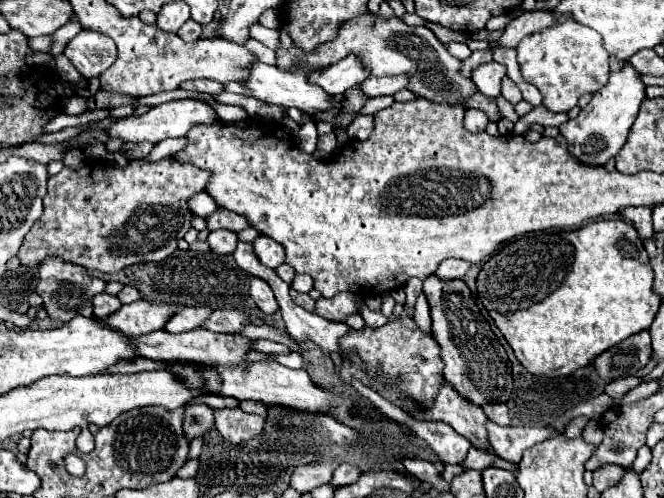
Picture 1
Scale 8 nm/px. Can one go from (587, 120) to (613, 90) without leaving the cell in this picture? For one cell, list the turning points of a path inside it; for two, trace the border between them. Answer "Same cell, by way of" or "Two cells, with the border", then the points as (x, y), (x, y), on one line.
Same cell, by way of (608, 113)

